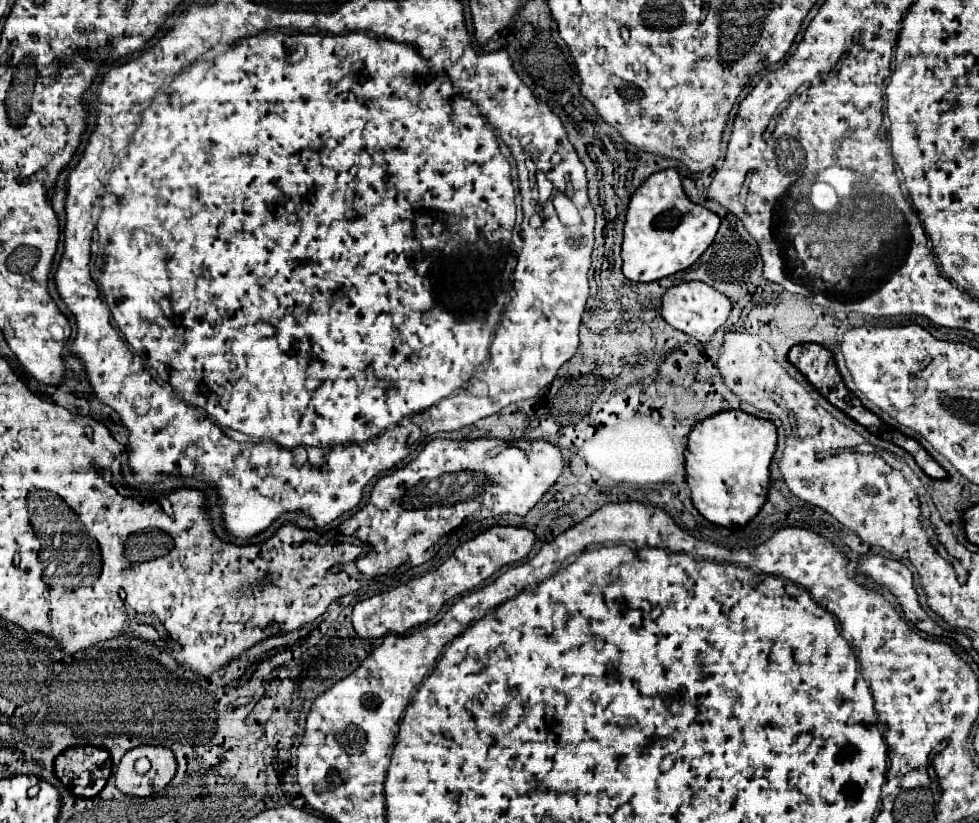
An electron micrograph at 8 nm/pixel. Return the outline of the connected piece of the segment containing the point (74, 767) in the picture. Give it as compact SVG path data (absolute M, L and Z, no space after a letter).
M76 745L56 757L56 775L78 797L94 797L106 785L112 761L102 747Z

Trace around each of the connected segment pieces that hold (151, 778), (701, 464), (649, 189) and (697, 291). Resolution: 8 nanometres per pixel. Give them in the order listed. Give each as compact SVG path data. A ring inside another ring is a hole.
M140 745L130 749L122 757L118 771L114 775L114 781L116 781L116 787L126 795L148 797L164 789L174 777L174 773L176 773L176 759L170 749L156 747L156 745ZM140 757L146 757L152 763L150 771L144 775L136 773L134 769L134 761L138 761Z
M730 409L698 421L688 433L686 483L700 515L714 525L746 525L766 501L768 467L776 451L776 427L768 419Z
M678 169L652 173L630 197L624 241L622 241L622 271L630 281L650 283L674 275L690 267L714 241L720 227L720 217L702 205L688 199L682 189Z
M680 283L676 287L670 287L664 297L662 297L662 317L668 325L672 325L674 329L698 339L698 341L708 341L714 331L724 325L724 321L728 319L732 309L732 303L726 295L722 295L720 291L716 291L714 287L706 285L706 283Z

